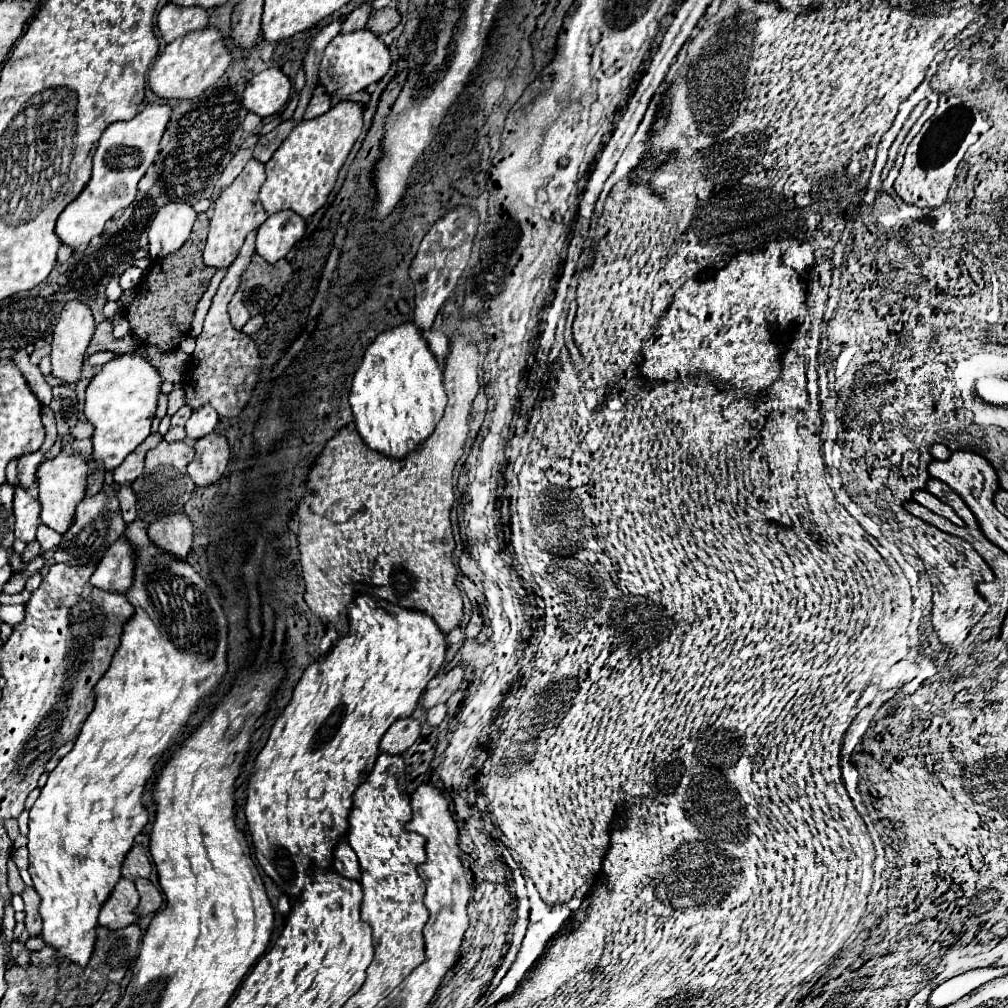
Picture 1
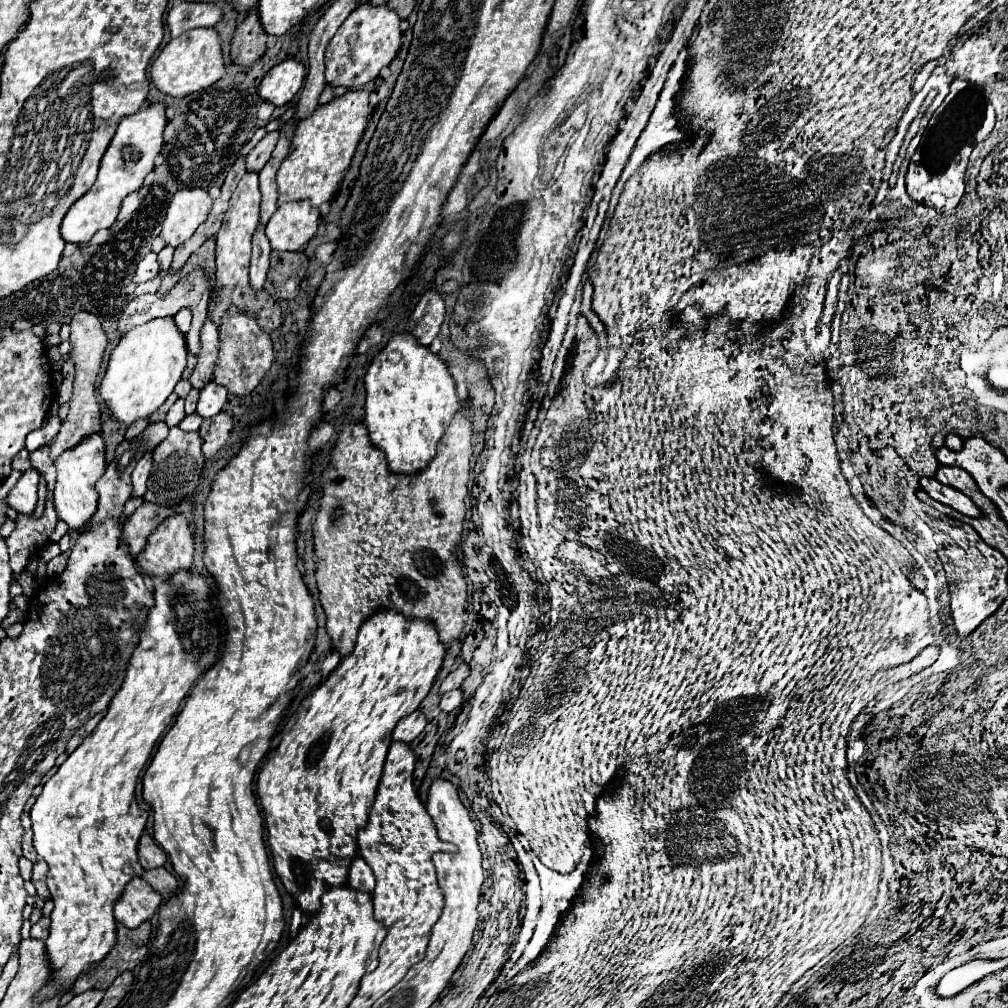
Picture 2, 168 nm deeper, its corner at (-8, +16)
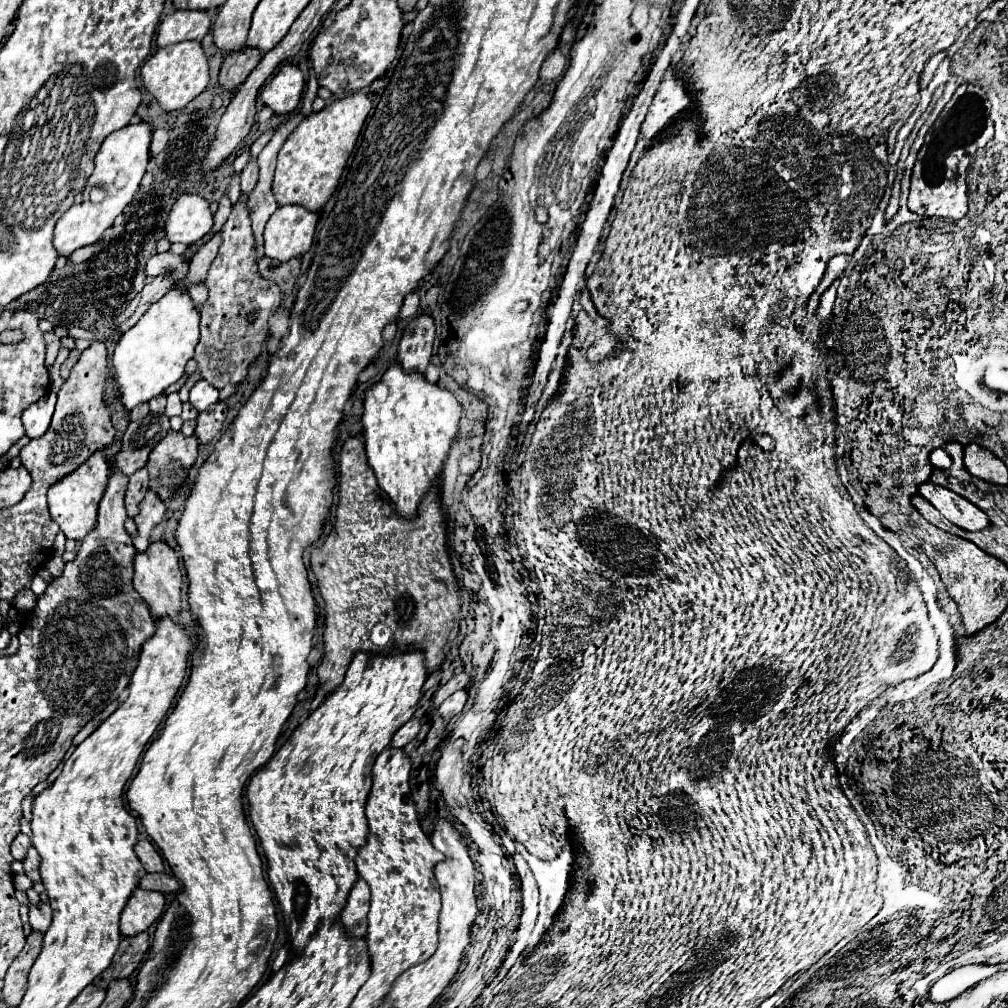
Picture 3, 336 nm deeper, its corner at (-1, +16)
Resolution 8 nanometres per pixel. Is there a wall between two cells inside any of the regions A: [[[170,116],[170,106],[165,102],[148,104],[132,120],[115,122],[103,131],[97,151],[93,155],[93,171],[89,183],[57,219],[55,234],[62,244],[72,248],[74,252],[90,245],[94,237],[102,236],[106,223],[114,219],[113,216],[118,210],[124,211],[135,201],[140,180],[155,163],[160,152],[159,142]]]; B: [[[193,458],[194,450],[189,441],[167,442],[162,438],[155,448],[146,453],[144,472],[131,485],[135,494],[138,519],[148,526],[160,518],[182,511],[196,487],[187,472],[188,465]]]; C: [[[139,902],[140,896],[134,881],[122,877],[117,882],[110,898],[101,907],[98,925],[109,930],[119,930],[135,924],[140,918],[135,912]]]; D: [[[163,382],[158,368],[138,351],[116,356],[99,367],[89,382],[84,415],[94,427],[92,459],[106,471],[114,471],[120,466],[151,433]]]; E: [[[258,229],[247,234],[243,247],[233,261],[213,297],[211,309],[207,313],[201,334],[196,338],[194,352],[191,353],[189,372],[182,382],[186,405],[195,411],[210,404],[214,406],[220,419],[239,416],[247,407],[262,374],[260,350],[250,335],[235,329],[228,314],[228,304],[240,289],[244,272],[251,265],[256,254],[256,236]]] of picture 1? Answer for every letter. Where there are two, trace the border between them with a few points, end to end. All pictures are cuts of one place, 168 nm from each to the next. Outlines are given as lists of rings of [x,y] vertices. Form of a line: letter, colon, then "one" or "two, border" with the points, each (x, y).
A: one
B: one
C: one
D: one
E: one

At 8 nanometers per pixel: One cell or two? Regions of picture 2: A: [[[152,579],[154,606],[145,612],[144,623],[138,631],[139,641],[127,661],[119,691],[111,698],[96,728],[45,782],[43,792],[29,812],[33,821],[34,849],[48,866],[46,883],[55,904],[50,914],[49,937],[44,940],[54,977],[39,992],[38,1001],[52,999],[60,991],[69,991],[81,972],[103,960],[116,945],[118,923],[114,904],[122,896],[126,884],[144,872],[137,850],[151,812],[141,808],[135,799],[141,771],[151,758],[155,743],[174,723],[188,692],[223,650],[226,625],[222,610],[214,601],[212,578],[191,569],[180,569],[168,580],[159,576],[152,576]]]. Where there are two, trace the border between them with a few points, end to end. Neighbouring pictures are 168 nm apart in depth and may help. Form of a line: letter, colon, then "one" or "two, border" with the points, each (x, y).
A: one

